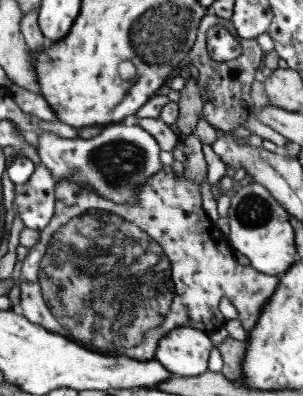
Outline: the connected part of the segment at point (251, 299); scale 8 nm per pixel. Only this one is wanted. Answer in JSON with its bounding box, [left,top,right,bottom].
[19,134,279,360]

